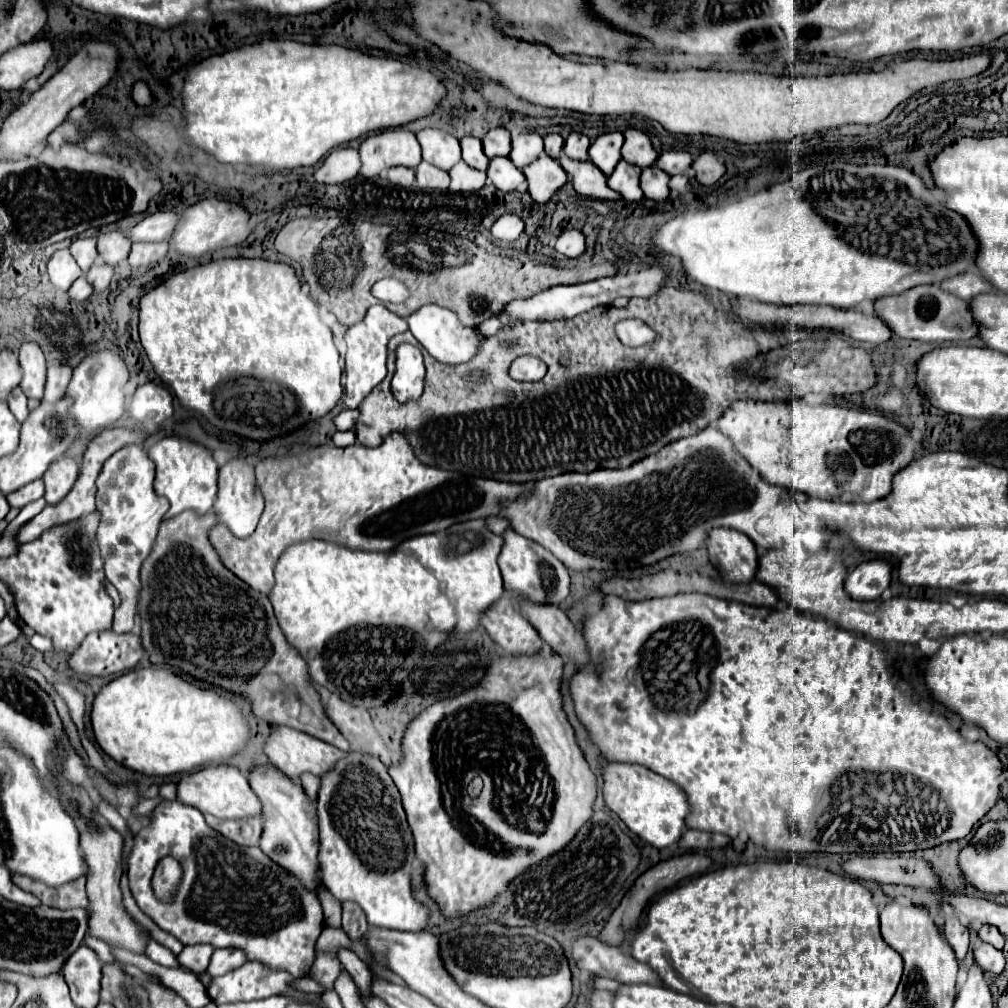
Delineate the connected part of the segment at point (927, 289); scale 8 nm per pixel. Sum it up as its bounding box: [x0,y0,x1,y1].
[875,285,977,343]

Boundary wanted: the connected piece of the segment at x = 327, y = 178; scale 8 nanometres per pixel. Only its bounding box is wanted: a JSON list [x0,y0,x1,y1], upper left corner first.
[313,147,361,185]

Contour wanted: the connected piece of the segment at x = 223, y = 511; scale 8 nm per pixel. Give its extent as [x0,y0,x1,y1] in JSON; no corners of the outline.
[213,457,263,537]

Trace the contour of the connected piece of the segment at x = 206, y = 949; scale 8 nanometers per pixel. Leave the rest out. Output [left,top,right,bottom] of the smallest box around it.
[177,945,213,975]

